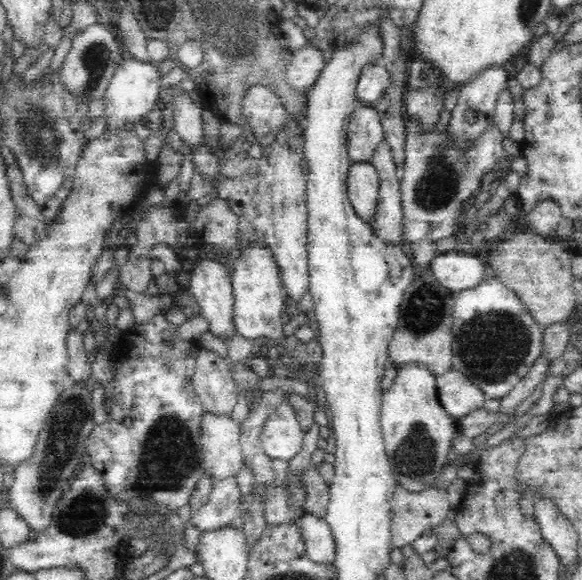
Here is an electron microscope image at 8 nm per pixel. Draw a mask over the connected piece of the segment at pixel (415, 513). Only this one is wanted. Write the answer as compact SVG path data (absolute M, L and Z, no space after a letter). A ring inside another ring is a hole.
M397 485L391 509L393 542L400 548L412 542L429 525L440 525L449 516L448 494L445 489L429 492L407 492Z

